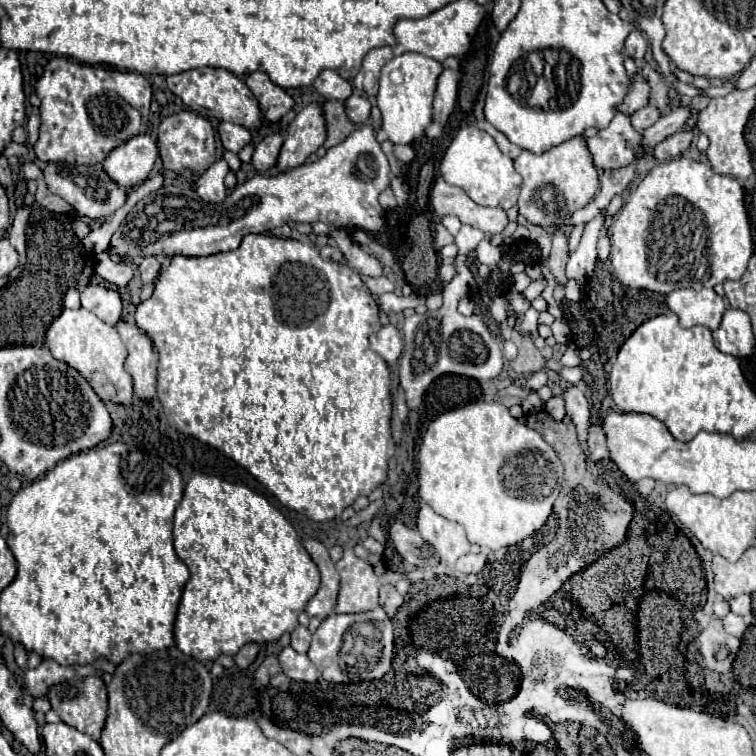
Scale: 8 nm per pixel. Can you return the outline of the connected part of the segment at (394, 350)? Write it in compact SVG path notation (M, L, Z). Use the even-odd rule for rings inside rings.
M383 325L377 333L369 337L369 341L371 341L371 349L379 353L387 365L395 365L399 361L403 351L403 339L395 329L395 325Z

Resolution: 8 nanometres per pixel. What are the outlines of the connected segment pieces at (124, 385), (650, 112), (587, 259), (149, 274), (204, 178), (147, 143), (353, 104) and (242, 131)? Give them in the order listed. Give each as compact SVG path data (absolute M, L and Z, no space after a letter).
M83 307L77 311L63 309L61 315L53 321L53 325L47 329L45 345L51 349L51 355L57 361L63 361L69 367L77 369L105 403L107 401L121 403L121 405L131 403L133 383L131 383L131 375L123 369L127 349L113 325L107 325L95 313Z
M647 105L647 107L643 107L643 109L639 109L639 111L635 111L633 115L631 115L631 125L633 125L633 129L635 131L645 131L647 127L651 127L657 119L659 119L659 109L655 109L653 105Z
M605 209L599 211L599 215L595 219L591 219L585 225L581 243L577 247L577 251L569 257L567 261L567 277L575 279L575 281L587 281L593 275L595 269L595 261L597 261L597 253L595 253L595 243L599 239L599 231L605 223Z
M147 255L143 261L141 261L141 265L137 267L139 269L139 275L141 275L141 281L143 283L149 283L149 281L153 281L155 279L155 275L157 275L157 271L159 271L159 259L153 255Z
M219 159L217 163L213 163L195 183L197 185L197 193L205 203L223 203L227 197L227 189L223 185L225 175L229 173L227 161Z
M137 135L125 145L113 149L103 161L103 171L121 187L143 183L157 159L157 147L149 135Z
M363 95L349 97L349 101L345 101L345 109L347 109L347 113L349 113L349 117L351 117L353 123L365 125L369 121L371 103L367 101L367 97L363 97Z
M221 123L219 129L217 129L219 137L221 137L221 143L227 151L241 151L245 145L249 145L253 141L253 135L251 131L247 131L245 127L241 125L235 125L235 123Z

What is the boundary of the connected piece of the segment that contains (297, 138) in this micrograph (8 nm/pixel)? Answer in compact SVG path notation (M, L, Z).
M309 103L287 127L287 137L277 161L279 171L303 165L325 141L325 117L321 103Z

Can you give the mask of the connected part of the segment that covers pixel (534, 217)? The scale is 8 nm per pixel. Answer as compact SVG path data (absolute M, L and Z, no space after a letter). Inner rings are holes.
M573 137L561 143L557 149L549 149L541 155L523 151L515 159L515 169L523 177L517 201L519 215L523 215L527 223L539 225L543 229L565 229L571 213L583 209L599 189L599 175L589 157L589 149L585 149L583 137Z

